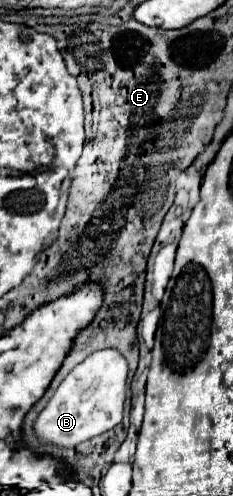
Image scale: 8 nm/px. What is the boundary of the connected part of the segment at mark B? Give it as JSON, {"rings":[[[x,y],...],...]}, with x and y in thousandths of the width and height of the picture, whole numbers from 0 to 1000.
{"rings":[[[489,702],[386,714],[266,766],[206,819],[172,831],[146,855],[163,883],[240,899],[318,899],[506,859],[545,804],[549,750],[541,722]]]}

